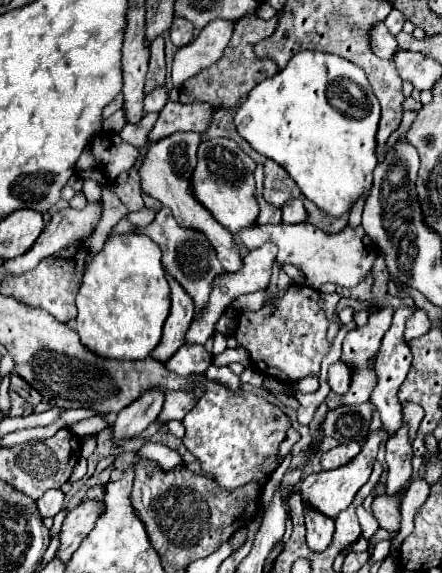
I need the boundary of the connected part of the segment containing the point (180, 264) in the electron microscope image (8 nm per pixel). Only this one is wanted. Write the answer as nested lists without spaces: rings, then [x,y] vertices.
[[[161,209],[149,227],[137,228],[136,230],[134,230],[134,227],[128,222],[127,218],[123,218],[113,228],[109,237],[111,237],[111,235],[134,232],[146,234],[161,247],[161,263],[163,263],[163,269],[165,269],[165,271],[185,289],[185,293],[193,299],[193,305],[195,305],[195,319],[199,319],[199,317],[201,317],[201,311],[207,307],[209,293],[213,291],[215,279],[225,273],[223,267],[221,267],[221,263],[219,263],[219,259],[217,259],[217,255],[215,255],[213,245],[209,243],[209,239],[207,239],[201,231],[197,231],[197,229],[181,227],[181,225],[173,219],[173,215],[171,215],[167,209]]]

